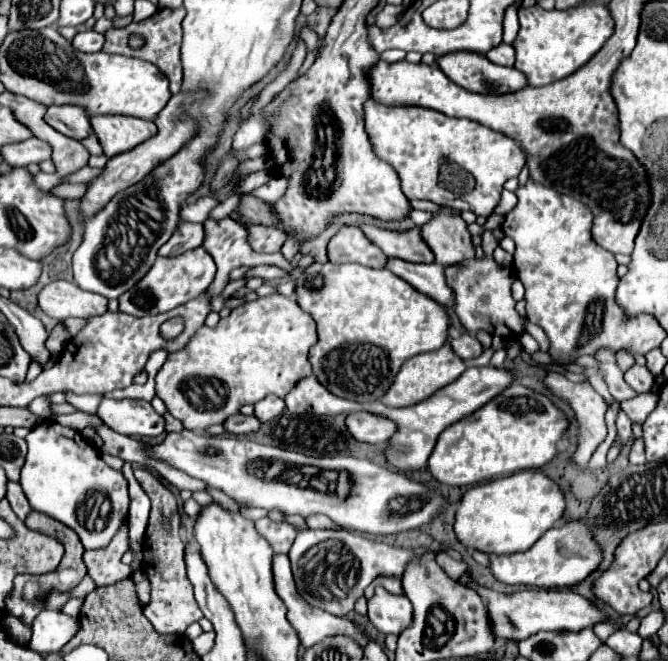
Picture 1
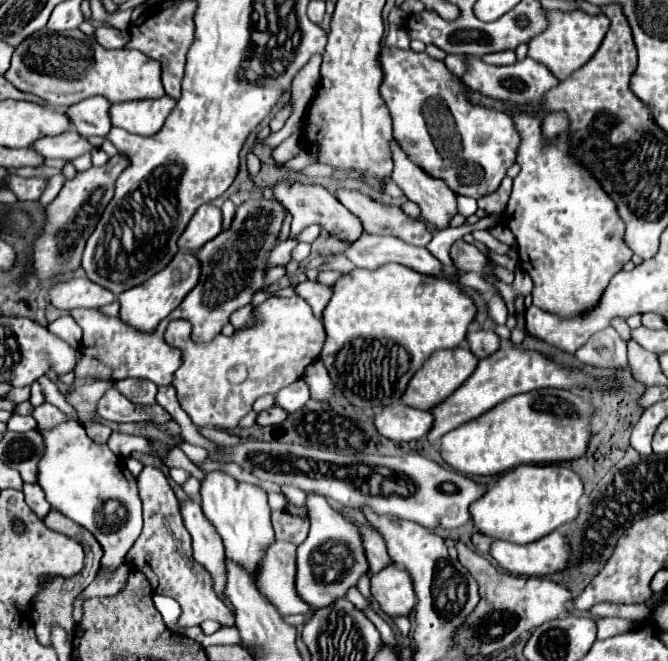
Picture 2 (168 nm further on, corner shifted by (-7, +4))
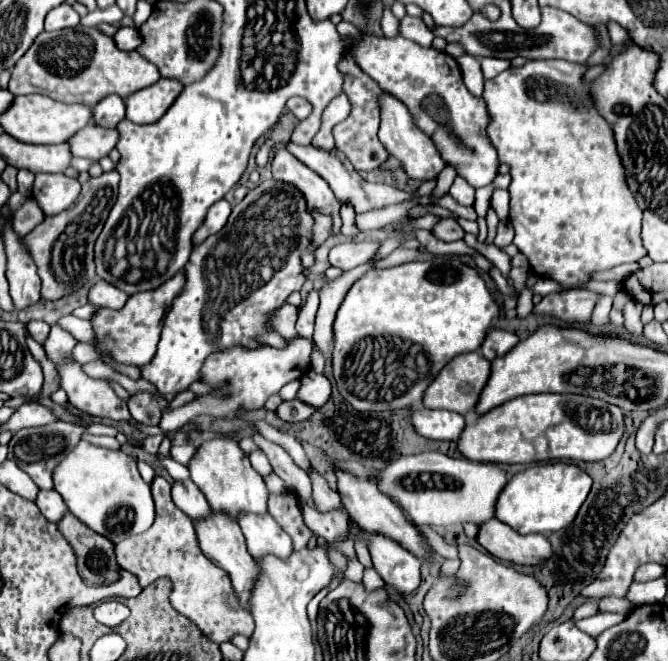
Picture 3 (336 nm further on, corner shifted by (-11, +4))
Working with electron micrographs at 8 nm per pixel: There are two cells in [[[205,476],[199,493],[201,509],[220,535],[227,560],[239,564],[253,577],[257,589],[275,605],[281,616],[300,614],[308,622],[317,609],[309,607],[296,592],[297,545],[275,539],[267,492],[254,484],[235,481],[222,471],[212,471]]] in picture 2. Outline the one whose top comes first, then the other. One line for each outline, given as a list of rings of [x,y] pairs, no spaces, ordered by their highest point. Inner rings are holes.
[[[212,471],[205,476],[201,481],[199,493],[204,516],[220,535],[227,560],[239,564],[255,581],[257,568],[264,558],[265,551],[277,541],[271,523],[267,492],[254,484],[235,481],[233,476],[222,471]]]
[[[275,541],[271,547],[265,551],[264,558],[261,559],[260,566],[257,568],[257,589],[268,598],[269,603],[275,605],[281,616],[285,615],[304,615],[305,622],[311,618],[316,608],[312,609],[308,603],[301,599],[296,592],[296,572],[297,572],[297,545],[285,541]]]

